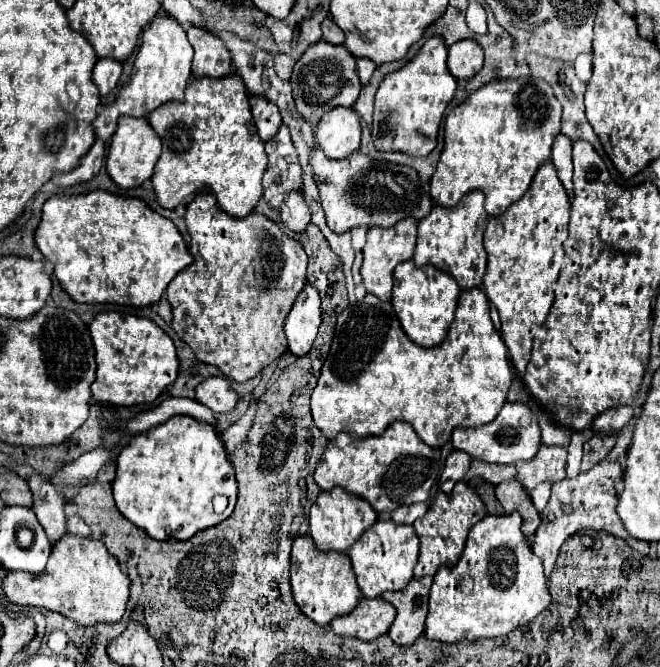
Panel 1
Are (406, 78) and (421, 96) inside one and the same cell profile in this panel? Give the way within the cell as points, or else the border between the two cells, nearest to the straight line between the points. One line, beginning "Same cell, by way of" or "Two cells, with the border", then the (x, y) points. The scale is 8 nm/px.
Same cell, by way of (414, 86)

